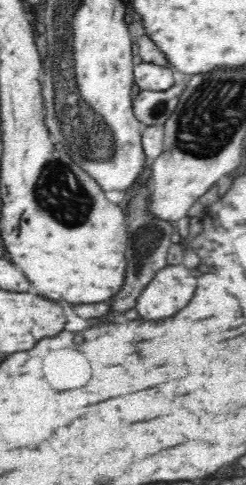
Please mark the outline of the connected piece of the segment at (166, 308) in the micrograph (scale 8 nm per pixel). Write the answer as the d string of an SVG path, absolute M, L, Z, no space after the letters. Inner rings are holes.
M183 264L167 265L138 296L135 310L146 321L158 321L176 315L192 299L196 277Z

